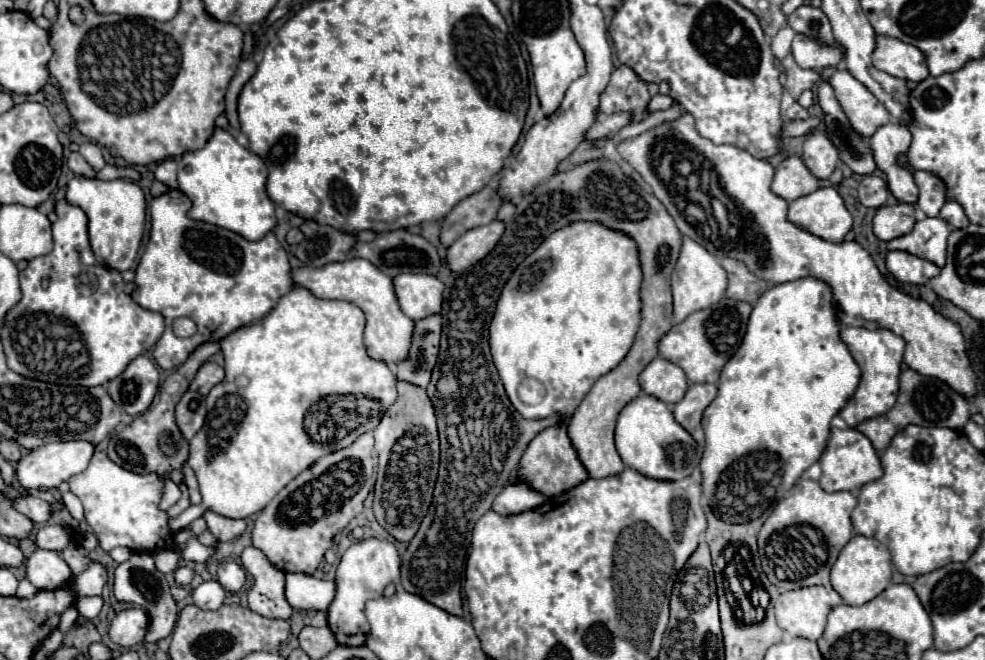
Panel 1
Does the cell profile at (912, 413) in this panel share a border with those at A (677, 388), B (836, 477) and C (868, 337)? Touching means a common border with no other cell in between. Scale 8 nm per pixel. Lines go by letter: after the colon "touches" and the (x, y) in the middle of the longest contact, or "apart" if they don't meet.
A: apart
B: touches (868, 438)
C: touches (892, 405)

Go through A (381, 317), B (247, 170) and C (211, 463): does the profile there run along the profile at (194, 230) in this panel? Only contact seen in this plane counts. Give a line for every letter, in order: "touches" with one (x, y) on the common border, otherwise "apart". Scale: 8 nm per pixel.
A: touches (290, 277)
B: touches (216, 224)
C: touches (259, 320)

